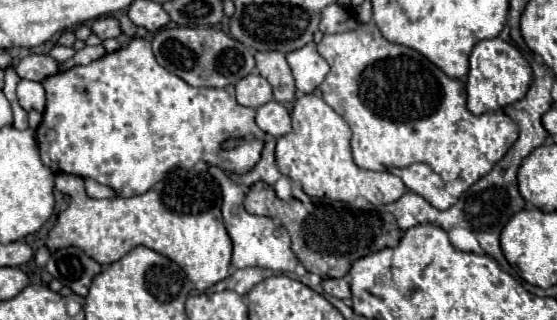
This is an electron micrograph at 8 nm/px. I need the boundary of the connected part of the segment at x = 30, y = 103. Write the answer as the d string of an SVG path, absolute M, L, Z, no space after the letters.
M22 79L16 87L16 95L18 95L18 101L24 111L32 111L32 109L38 113L44 111L46 95L44 95L44 87L38 81L24 81Z

